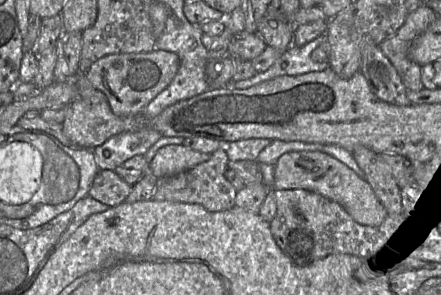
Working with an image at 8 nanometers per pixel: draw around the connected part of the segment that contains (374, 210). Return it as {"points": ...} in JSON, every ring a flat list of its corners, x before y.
{"points":[[319,151,289,152,279,157,274,165,275,190,303,189,317,193,339,203,358,223,368,226,380,226,387,210,379,201,367,182,333,156]]}

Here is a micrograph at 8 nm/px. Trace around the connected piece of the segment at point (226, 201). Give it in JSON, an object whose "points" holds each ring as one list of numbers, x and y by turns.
{"points":[[218,149,210,154,210,158,195,167,174,176,156,180,152,200,198,204,209,212,226,211,235,206,237,191,225,178,229,159,226,153]]}

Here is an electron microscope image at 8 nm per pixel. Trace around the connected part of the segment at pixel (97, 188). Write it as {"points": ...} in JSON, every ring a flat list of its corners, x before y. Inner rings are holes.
{"points":[[99,170,87,195,108,207,114,207,125,201,131,189,132,186,113,170]]}

